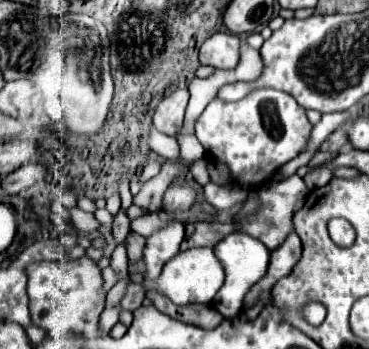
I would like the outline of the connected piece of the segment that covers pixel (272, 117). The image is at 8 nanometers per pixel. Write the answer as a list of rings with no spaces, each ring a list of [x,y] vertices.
[[[256,89],[236,103],[224,103],[220,99],[212,99],[208,103],[208,107],[204,109],[204,113],[196,119],[194,129],[196,129],[196,137],[200,139],[204,149],[210,151],[224,165],[228,165],[230,175],[242,187],[250,187],[250,185],[258,185],[258,183],[270,179],[274,169],[282,167],[290,159],[298,157],[298,153],[302,153],[302,149],[306,149],[306,141],[310,137],[312,123],[306,117],[306,109],[300,107],[288,93],[274,91],[274,89]]]

